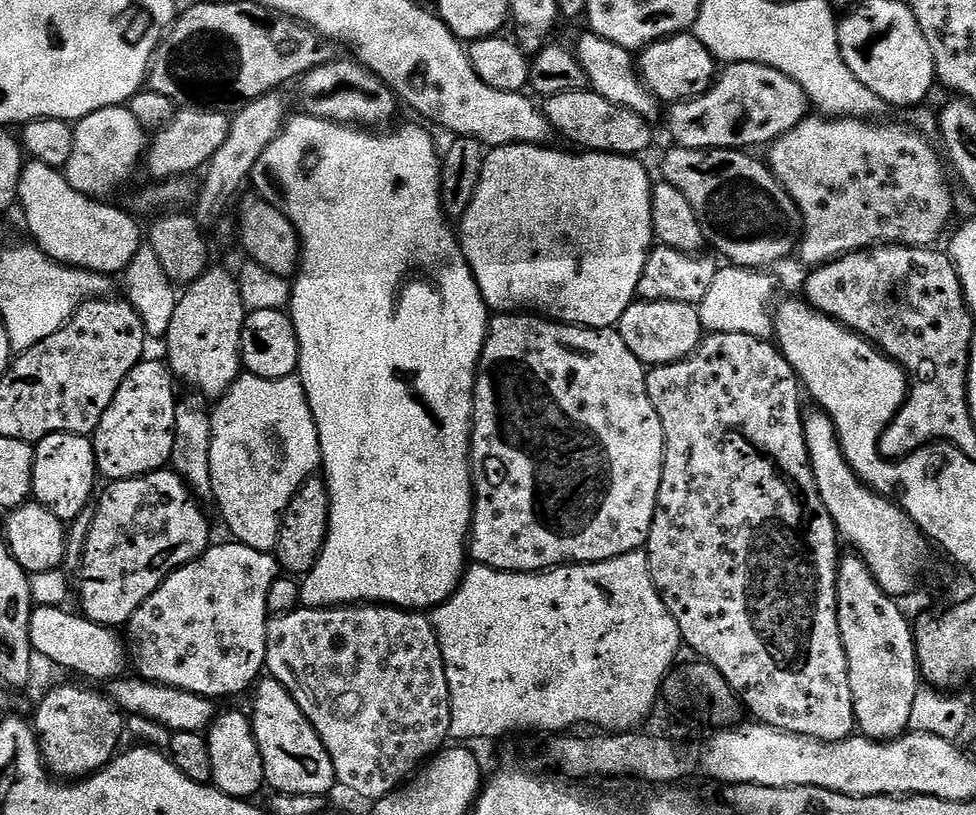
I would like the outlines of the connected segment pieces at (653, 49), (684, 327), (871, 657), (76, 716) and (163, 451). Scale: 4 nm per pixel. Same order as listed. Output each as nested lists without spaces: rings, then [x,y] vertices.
[[[691,31],[680,32],[667,40],[655,40],[638,52],[638,71],[645,88],[651,90],[657,101],[671,106],[680,100],[700,96],[718,75],[718,61],[698,42]]]
[[[637,299],[626,310],[626,314],[622,314],[618,331],[622,342],[630,346],[630,354],[634,354],[634,358],[646,366],[673,364],[686,359],[706,335],[697,305],[642,299]]]
[[[851,555],[840,558],[836,613],[846,650],[856,728],[859,735],[869,736],[871,740],[897,740],[909,731],[914,694],[922,686],[914,628],[896,605],[899,603],[878,586],[863,558]]]
[[[60,684],[52,688],[40,700],[40,709],[34,719],[36,741],[40,743],[40,755],[44,757],[45,765],[53,777],[83,778],[100,771],[111,762],[121,747],[120,739],[124,736],[124,720],[126,716],[116,707],[116,701],[95,692],[92,688],[79,688],[76,684]]]
[[[145,358],[138,366],[130,370],[130,374],[118,386],[118,394],[114,394],[114,402],[110,402],[110,410],[102,414],[102,422],[98,422],[90,439],[96,455],[96,471],[105,481],[129,480],[158,472],[169,467],[174,450],[174,422],[176,421],[177,385],[174,383],[172,369],[163,359]]]

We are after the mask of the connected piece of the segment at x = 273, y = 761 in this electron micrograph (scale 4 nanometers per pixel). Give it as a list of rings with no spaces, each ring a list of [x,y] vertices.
[[[271,678],[261,679],[255,685],[255,692],[256,701],[252,704],[250,719],[262,754],[267,787],[272,787],[273,793],[328,796],[336,784],[334,762],[330,762],[330,754],[326,746],[322,746],[322,738],[318,738],[306,714],[298,710],[298,702],[294,702],[285,688]]]

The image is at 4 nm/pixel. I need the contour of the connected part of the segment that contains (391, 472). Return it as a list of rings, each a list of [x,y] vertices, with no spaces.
[[[293,115],[285,123],[277,140],[270,142],[262,158],[258,158],[250,184],[268,203],[282,209],[296,227],[298,271],[291,281],[290,315],[300,347],[298,375],[318,426],[322,476],[332,503],[328,537],[318,562],[300,584],[300,604],[305,608],[387,604],[394,608],[431,610],[451,598],[466,571],[464,556],[466,560],[466,545],[472,531],[472,391],[476,367],[488,337],[490,309],[478,290],[457,233],[448,229],[450,220],[440,205],[442,156],[439,151],[436,153],[431,134],[420,124],[404,124],[391,130],[361,130],[299,115]]]

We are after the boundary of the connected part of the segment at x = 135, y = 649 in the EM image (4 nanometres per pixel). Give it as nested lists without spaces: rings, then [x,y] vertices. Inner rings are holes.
[[[230,540],[228,544],[215,543],[211,545],[207,551],[192,563],[188,563],[184,567],[180,567],[178,571],[174,571],[164,580],[162,586],[158,588],[135,611],[126,625],[128,638],[126,636],[126,650],[133,669],[141,679],[153,681],[156,684],[168,685],[171,688],[186,690],[190,693],[198,693],[199,696],[207,696],[209,699],[221,699],[220,696],[232,696],[246,689],[248,691],[253,684],[261,677],[265,669],[266,662],[266,634],[268,633],[268,622],[270,613],[268,610],[268,598],[270,588],[273,586],[282,569],[278,564],[275,555],[269,552],[254,550],[253,547],[246,546],[237,540]]]

